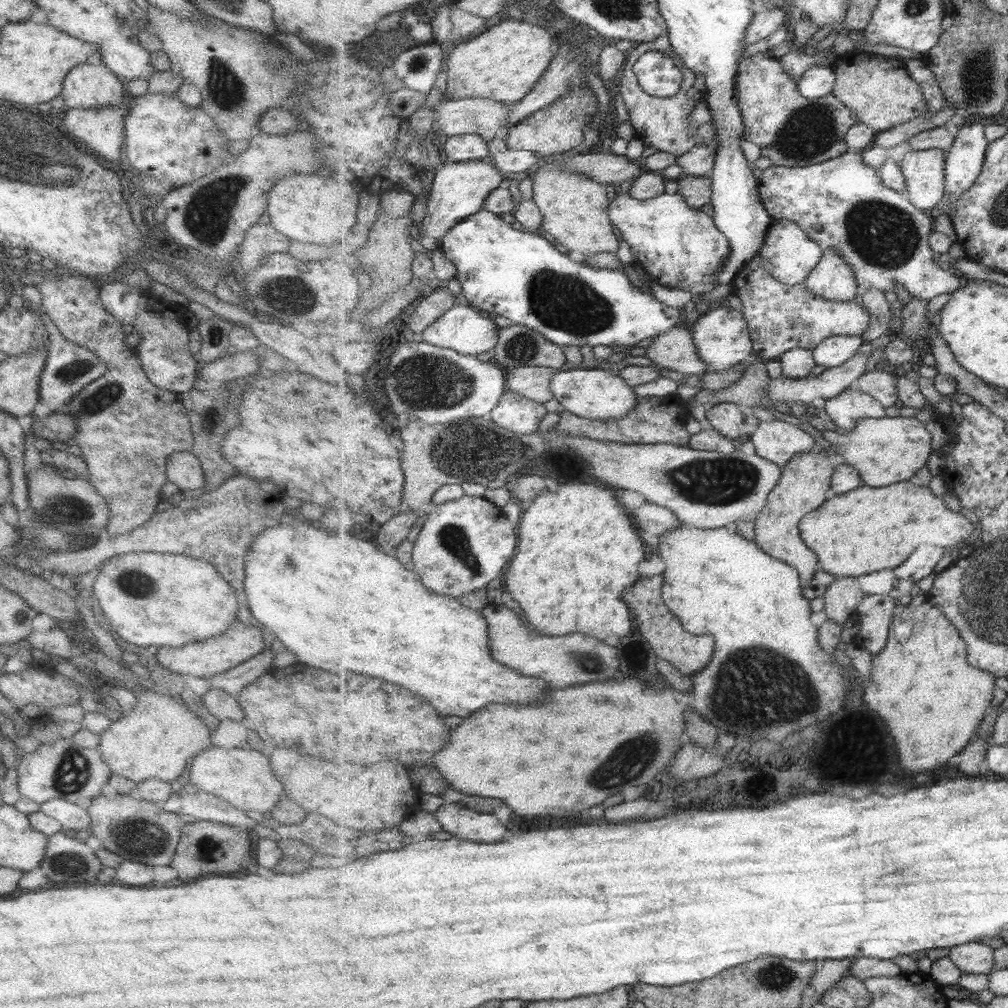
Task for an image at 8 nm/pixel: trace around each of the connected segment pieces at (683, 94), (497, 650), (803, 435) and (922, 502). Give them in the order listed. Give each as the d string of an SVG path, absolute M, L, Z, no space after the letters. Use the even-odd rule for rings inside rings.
M669 34L661 36L653 42L645 42L634 44L627 52L627 60L623 67L623 77L620 79L620 93L626 102L630 124L634 127L636 137L644 143L648 143L658 151L674 154L680 157L682 154L689 152L697 144L711 145L715 142L716 126L714 121L708 122L700 126L697 130L692 129L691 115L694 106L705 99L705 90L693 88L693 82L697 80L697 72L693 72L686 68L685 63L677 56L675 49L670 41ZM650 50L660 50L668 54L671 58L675 58L677 66L682 69L683 82L679 92L675 96L663 98L647 94L640 88L639 79L634 73L634 66L637 59L645 52Z
M490 603L482 612L488 620L492 655L497 662L504 664L507 668L512 668L525 676L539 676L557 690L569 688L575 684L619 676L621 660L619 660L617 648L607 646L605 642L593 636L585 636L585 634L545 636L543 632L535 628L527 628L521 616L503 604Z
M776 419L760 422L751 434L750 440L759 456L781 467L800 452L812 451L816 448L815 438L812 438L805 430Z
M914 480L877 488L863 484L847 494L831 495L821 508L800 520L803 540L820 560L819 570L837 577L860 577L885 569L895 570L923 544L949 549L962 542L968 543L975 527L969 518L949 510L942 496L933 494L927 485L917 484Z

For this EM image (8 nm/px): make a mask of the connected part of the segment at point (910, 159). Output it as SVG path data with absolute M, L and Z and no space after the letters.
M941 148L909 151L904 155L901 166L906 178L906 195L917 208L928 212L941 206L946 193L946 151Z

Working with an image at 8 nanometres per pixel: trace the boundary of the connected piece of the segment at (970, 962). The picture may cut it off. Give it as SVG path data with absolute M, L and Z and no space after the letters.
M973 942L950 948L953 962L966 974L991 974L996 963L995 948L984 942Z

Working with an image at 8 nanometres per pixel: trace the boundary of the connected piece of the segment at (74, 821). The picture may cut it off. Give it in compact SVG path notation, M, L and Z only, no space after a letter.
M53 798L40 804L39 811L57 820L63 830L79 831L89 826L90 818L84 807L59 798Z

